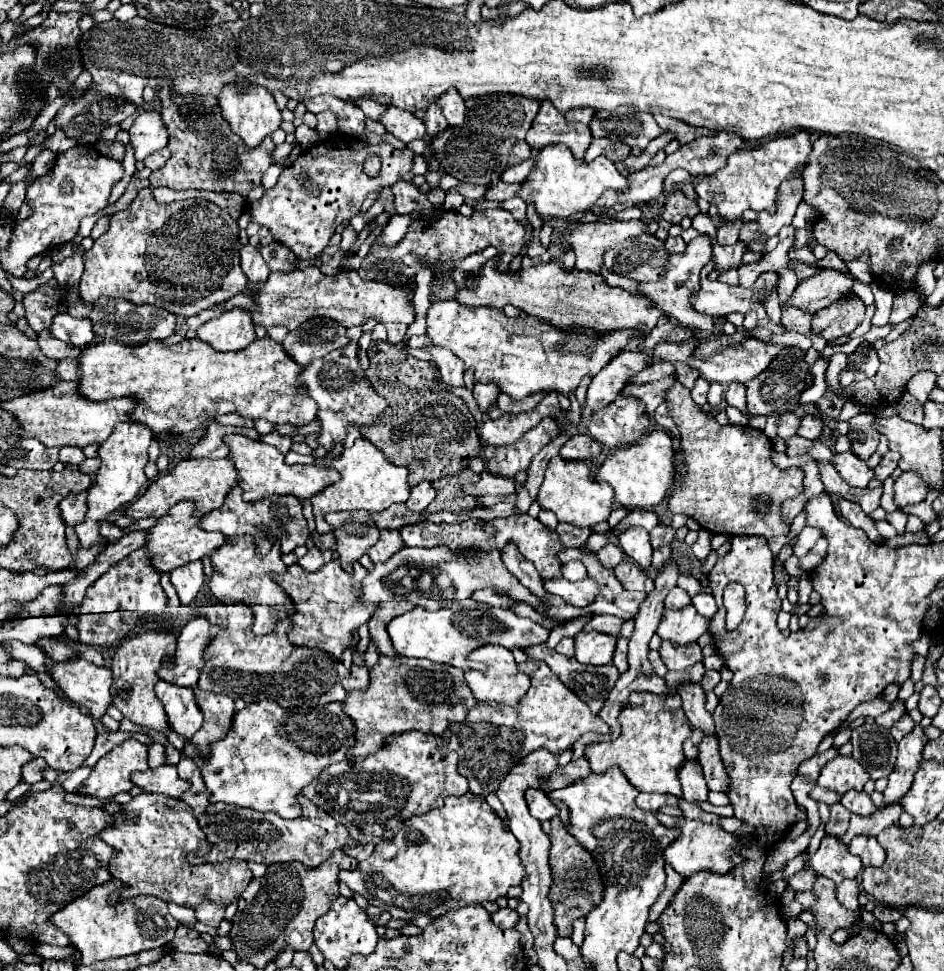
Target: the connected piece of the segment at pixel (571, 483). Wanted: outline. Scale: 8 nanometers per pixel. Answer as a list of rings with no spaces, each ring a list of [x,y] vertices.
[[[561,455],[553,457],[547,465],[545,481],[539,487],[539,505],[547,511],[553,511],[559,521],[567,521],[579,527],[591,527],[599,521],[607,521],[607,517],[613,511],[614,491],[609,484],[597,481],[595,473],[599,465],[599,459],[567,461]]]

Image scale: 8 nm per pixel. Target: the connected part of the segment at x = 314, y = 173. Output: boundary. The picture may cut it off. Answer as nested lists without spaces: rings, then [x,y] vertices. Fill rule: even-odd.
[[[339,135],[339,137],[333,137],[333,139],[321,141],[319,145],[313,145],[311,149],[303,151],[295,159],[293,167],[281,171],[277,185],[273,189],[267,189],[261,199],[245,205],[245,211],[251,213],[251,221],[253,223],[259,223],[259,225],[271,229],[275,241],[281,241],[299,259],[313,259],[313,257],[317,257],[319,253],[324,252],[329,246],[329,241],[337,227],[341,223],[349,221],[353,215],[357,215],[357,211],[361,209],[361,203],[367,199],[367,195],[373,193],[373,191],[381,191],[383,187],[393,187],[397,181],[401,181],[403,175],[407,171],[411,171],[413,159],[415,159],[415,153],[411,149],[395,149],[389,143],[371,145],[371,143],[365,143],[365,141],[357,139],[357,137],[343,137],[343,135]],[[369,153],[377,153],[383,159],[381,173],[379,173],[379,177],[373,177],[373,179],[367,177],[363,173],[363,167],[361,167],[363,159]]]

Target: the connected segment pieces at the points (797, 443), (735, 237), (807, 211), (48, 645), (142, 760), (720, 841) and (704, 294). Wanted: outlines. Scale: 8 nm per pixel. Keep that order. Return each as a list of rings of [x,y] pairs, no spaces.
[[[793,437],[791,441],[785,441],[787,443],[787,455],[789,457],[797,457],[797,455],[807,455],[807,451],[815,445],[813,439],[803,439],[803,437]]]
[[[727,221],[721,223],[717,229],[717,243],[721,245],[735,245],[739,241],[739,231],[743,227],[743,221]]]
[[[802,201],[796,210],[791,224],[795,229],[811,227],[815,222],[815,217],[817,217],[815,207],[812,207],[806,202]]]
[[[43,639],[43,641],[37,641],[37,645],[49,653],[55,661],[65,661],[67,657],[73,657],[75,651],[69,649],[65,643],[57,643],[57,641],[49,641],[49,639]]]
[[[127,739],[97,761],[81,793],[95,795],[101,801],[127,793],[133,787],[131,773],[145,771],[147,767],[147,745],[137,739]]]
[[[681,819],[679,829],[681,829],[681,835],[663,851],[665,861],[677,873],[681,873],[683,877],[689,877],[699,871],[711,871],[711,873],[723,875],[735,867],[733,857],[735,857],[735,849],[739,847],[739,841],[731,833],[723,831],[717,825],[707,825],[707,823],[691,821],[691,819]]]
[[[763,273],[755,281],[753,287],[745,289],[741,285],[725,285],[721,281],[701,279],[699,293],[691,299],[693,307],[701,313],[707,313],[711,317],[723,317],[727,313],[749,313],[755,311],[759,319],[763,319],[765,307],[761,305],[761,299],[767,301],[769,293],[777,289],[779,275],[777,273]]]

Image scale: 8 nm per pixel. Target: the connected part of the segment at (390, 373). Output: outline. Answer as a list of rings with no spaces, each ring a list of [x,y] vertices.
[[[375,341],[369,355],[367,377],[375,381],[375,389],[391,401],[391,409],[383,415],[383,425],[389,431],[361,429],[363,437],[377,445],[389,461],[395,465],[407,465],[411,469],[411,487],[419,481],[437,481],[443,475],[459,475],[467,469],[469,461],[481,455],[481,443],[477,437],[477,423],[461,397],[443,389],[437,383],[439,370],[435,364],[411,357],[405,351],[405,343]]]

